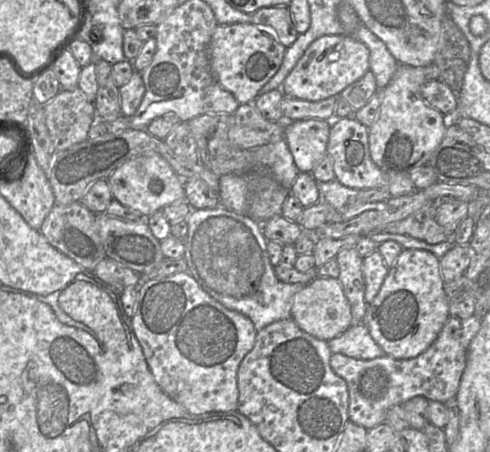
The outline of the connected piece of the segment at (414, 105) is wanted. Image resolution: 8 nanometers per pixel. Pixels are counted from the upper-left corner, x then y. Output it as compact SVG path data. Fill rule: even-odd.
M399 65L389 84L381 90L382 102L375 122L369 127L368 143L371 159L387 176L409 175L426 166L447 126L457 118L456 112L446 117L424 100L421 88L428 81L425 67Z

